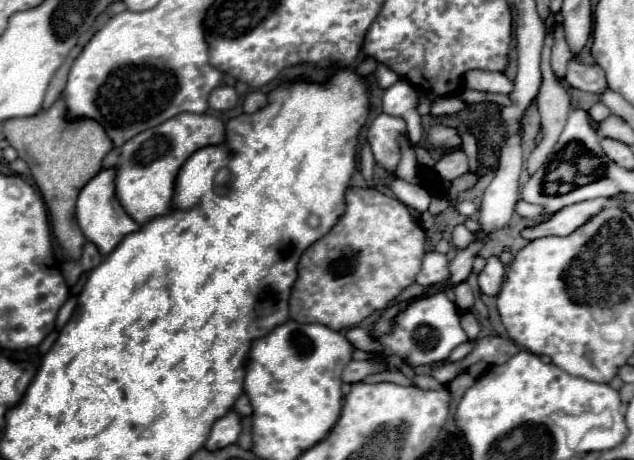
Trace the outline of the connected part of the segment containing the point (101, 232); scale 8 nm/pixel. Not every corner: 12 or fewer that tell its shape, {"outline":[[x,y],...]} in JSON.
{"outline":[[101,168],[77,198],[77,224],[109,254],[139,224]]}

